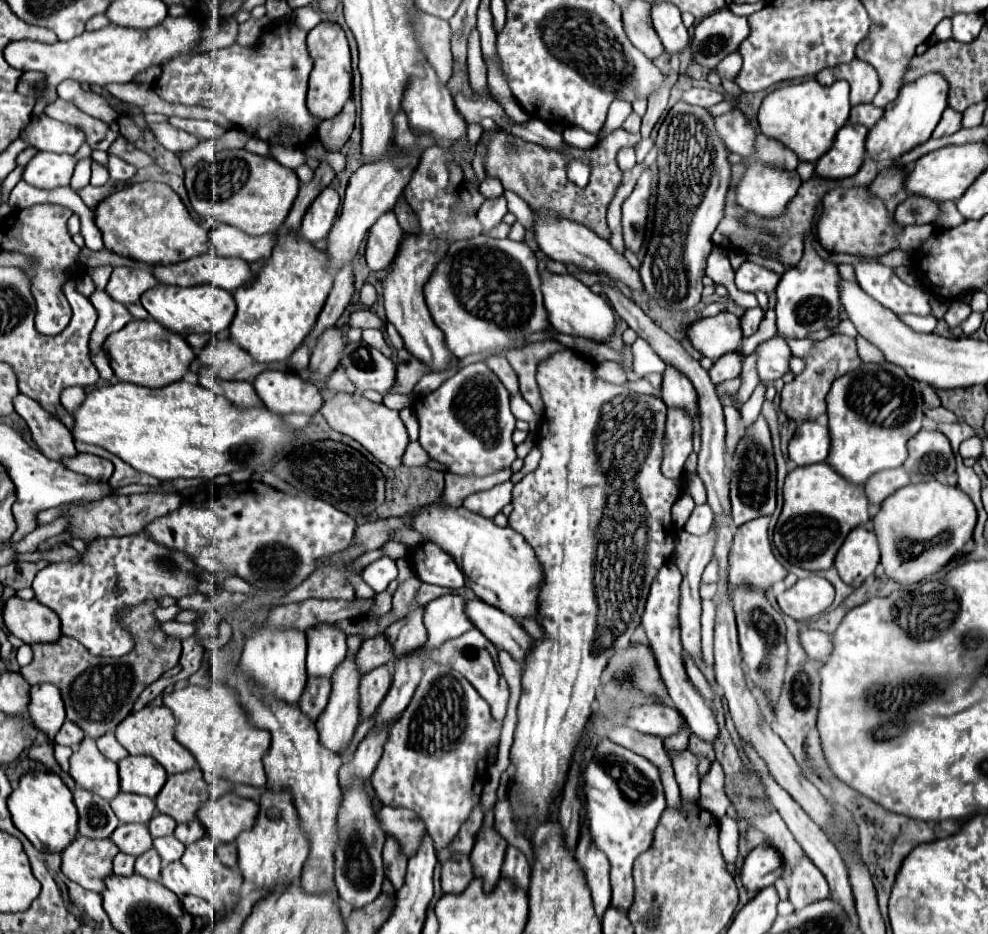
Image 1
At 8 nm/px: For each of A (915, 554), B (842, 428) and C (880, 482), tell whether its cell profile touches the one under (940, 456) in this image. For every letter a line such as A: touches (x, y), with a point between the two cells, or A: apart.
A: touches (930, 480)
B: touches (907, 443)
C: touches (908, 473)

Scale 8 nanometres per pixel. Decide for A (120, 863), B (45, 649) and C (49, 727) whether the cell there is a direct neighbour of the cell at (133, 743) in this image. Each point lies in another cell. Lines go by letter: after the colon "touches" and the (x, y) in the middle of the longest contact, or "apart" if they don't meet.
A: apart
B: touches (122, 720)
C: apart

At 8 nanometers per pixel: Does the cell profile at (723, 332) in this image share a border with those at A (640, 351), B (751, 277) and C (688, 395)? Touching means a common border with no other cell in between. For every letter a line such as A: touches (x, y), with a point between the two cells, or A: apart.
A: apart
B: apart
C: apart

